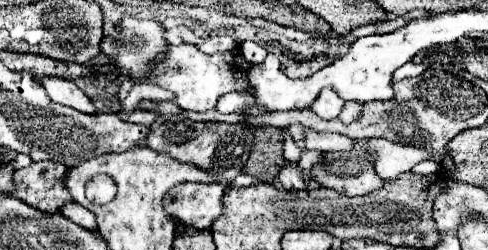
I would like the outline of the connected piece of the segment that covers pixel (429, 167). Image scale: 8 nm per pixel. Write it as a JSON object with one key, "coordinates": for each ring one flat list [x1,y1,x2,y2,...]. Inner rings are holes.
{"coordinates":[[426,160,426,162,420,162,412,168,412,172,420,174,420,176,430,176,430,174,436,174,440,170,440,164,438,162,432,162,432,160]]}

